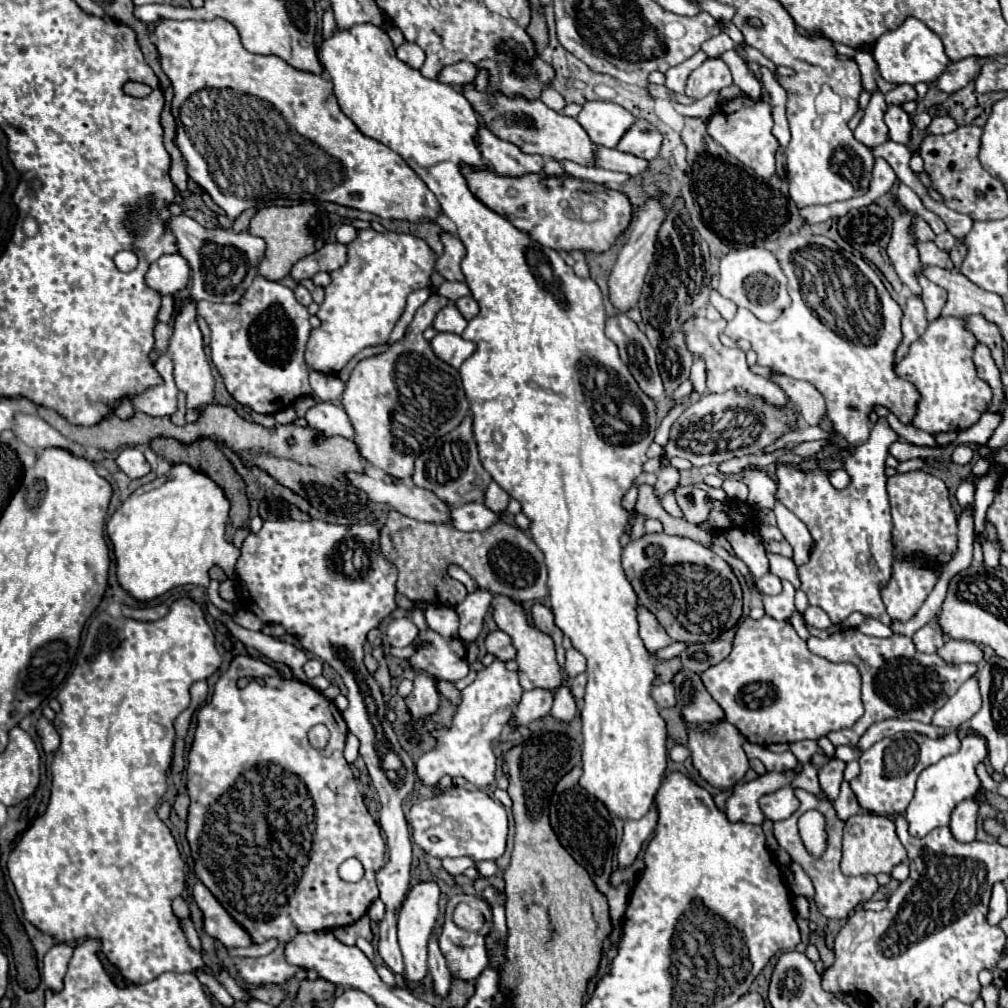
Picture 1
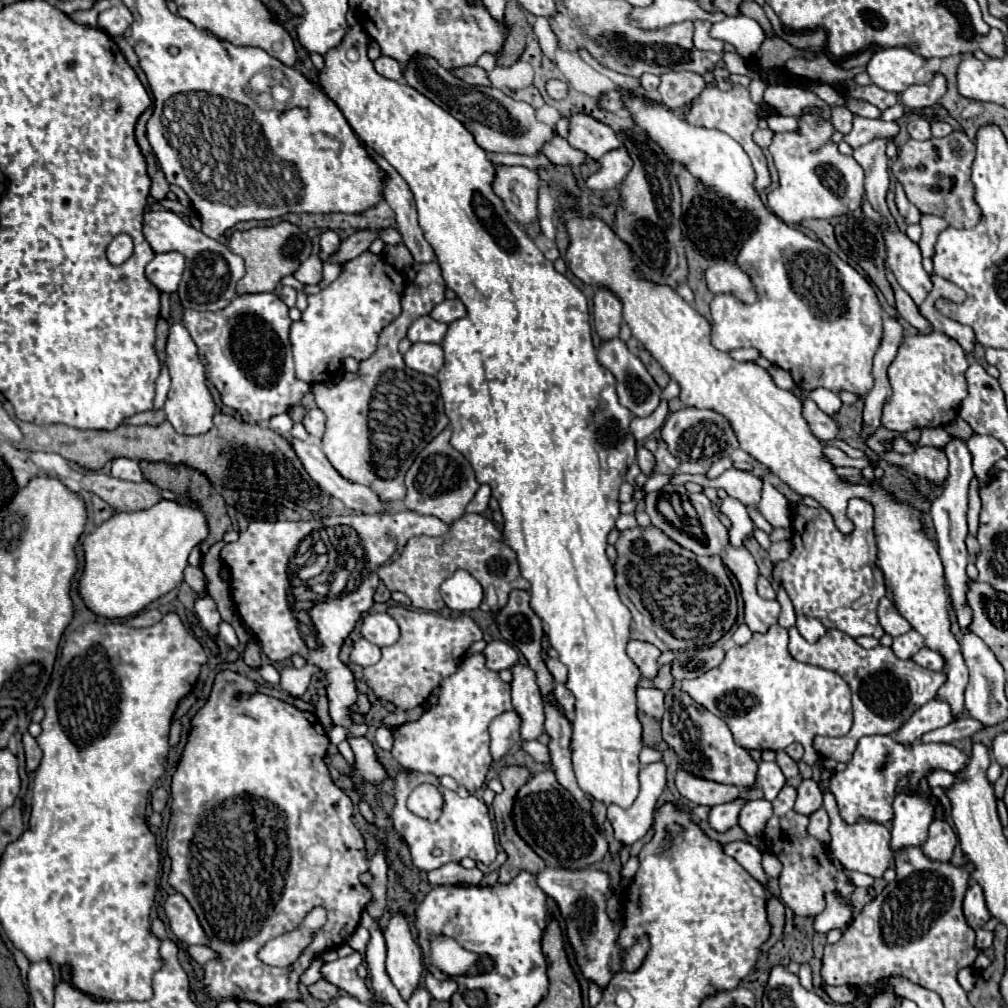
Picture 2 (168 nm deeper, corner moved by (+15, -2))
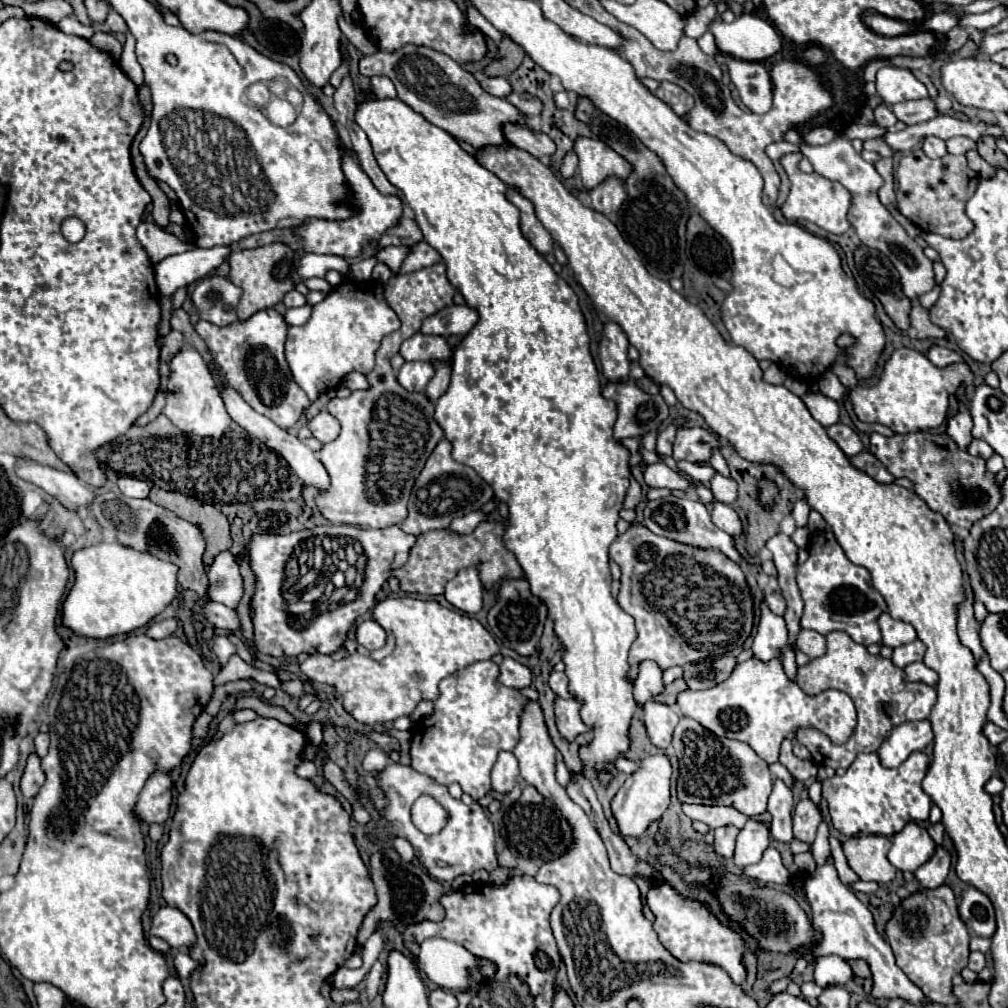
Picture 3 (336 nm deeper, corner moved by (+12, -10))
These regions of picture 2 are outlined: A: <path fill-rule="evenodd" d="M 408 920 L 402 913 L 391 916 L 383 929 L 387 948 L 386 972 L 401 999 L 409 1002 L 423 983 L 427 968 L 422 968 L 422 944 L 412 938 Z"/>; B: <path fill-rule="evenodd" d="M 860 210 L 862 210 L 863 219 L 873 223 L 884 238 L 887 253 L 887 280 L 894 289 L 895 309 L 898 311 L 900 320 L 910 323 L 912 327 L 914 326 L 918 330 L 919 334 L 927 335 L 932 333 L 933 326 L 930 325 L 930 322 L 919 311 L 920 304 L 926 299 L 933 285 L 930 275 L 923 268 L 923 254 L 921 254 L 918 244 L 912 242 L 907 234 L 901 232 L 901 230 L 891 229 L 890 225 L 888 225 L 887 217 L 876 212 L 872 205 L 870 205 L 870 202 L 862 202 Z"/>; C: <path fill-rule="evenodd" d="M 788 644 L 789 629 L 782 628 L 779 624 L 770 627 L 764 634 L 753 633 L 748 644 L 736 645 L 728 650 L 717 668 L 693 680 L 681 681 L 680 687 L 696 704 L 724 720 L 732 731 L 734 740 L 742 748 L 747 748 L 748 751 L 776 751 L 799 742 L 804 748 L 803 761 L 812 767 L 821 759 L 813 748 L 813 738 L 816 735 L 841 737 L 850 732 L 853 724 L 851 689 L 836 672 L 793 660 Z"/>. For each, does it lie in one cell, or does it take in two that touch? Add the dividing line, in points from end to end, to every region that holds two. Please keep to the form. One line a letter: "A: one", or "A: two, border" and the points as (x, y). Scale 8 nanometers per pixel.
A: one
B: two, border (888, 269), (896, 280), (896, 284), (909, 295), (918, 307)
C: one

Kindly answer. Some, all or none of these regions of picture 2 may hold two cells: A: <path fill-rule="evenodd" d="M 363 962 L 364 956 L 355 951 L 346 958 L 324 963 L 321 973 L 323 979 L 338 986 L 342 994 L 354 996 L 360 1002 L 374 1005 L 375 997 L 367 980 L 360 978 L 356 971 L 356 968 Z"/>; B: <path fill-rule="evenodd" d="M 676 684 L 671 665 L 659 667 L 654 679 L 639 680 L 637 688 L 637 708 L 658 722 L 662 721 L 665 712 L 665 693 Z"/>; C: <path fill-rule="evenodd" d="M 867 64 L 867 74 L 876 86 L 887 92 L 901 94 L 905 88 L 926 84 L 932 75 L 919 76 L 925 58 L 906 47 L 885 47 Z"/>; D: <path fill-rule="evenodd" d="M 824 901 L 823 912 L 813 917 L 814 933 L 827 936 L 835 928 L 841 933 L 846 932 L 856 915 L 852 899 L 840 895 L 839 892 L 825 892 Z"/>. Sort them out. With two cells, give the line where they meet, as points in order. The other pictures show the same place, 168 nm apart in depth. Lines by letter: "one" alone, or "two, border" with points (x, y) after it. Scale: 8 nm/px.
A: one
B: two, border (639, 687), (657, 687), (664, 693)
C: one
D: one

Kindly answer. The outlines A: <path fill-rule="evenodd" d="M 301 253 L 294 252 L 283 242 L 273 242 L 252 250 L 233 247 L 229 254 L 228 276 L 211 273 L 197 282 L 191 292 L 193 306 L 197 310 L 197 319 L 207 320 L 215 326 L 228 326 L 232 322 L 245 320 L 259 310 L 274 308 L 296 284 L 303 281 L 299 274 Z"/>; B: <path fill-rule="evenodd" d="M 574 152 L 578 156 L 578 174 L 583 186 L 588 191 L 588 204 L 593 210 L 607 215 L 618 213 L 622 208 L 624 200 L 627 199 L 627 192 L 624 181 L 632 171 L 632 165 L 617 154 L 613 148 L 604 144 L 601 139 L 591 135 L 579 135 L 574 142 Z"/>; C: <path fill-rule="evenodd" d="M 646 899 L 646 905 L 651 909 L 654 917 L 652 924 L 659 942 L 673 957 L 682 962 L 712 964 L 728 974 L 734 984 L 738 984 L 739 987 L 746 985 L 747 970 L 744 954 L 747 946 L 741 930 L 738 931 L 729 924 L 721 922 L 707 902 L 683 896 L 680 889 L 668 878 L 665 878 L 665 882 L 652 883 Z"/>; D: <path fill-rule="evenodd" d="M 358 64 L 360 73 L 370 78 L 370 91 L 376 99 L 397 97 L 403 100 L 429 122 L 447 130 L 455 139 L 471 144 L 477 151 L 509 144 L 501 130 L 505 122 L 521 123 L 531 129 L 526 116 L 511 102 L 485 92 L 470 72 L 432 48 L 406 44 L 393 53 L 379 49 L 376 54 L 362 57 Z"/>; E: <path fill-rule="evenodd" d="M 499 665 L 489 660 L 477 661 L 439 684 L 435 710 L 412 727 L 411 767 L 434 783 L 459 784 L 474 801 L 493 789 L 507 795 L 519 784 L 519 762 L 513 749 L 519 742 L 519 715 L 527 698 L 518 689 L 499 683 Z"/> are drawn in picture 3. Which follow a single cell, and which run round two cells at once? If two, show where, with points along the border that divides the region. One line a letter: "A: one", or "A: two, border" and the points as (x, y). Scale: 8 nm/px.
A: two, border (228, 276), (242, 290), (235, 312), (237, 317)
B: two, border (624, 180), (610, 174), (588, 191)
C: one
D: two, border (370, 78), (373, 75), (385, 75), (394, 85), (396, 96)
E: two, border (511, 751), (503, 749), (496, 755), (496, 760), (490, 769), (490, 786), (492, 788)

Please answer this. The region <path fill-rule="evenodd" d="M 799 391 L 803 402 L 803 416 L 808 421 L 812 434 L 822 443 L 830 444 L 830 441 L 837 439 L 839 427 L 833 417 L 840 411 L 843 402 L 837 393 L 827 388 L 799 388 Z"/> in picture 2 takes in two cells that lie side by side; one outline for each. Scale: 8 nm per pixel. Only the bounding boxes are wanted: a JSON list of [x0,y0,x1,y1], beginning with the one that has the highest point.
[[799,388,843,417],[801,398,839,444]]

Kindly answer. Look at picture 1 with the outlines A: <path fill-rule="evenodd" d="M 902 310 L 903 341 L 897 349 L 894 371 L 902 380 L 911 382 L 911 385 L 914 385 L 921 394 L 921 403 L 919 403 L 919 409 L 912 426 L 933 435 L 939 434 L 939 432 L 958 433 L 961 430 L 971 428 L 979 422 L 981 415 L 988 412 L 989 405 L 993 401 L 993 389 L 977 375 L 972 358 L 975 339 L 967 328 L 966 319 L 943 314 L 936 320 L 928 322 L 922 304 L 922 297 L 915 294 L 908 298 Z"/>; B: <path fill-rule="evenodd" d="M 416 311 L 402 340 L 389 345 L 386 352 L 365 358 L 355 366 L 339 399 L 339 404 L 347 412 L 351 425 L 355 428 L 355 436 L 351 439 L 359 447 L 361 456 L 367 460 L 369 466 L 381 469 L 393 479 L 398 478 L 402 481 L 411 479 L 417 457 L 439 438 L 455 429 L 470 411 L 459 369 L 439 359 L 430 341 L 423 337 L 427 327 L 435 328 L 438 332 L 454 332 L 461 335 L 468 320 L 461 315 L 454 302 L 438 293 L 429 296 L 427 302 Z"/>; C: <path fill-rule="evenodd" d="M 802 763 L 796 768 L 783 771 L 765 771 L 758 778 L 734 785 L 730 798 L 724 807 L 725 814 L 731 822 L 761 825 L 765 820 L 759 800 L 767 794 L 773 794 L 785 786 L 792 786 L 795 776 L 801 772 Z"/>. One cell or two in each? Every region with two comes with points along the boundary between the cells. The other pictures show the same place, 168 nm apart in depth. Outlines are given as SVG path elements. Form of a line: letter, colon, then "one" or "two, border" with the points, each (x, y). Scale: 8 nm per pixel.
A: two, border (928, 322), (923, 333), (907, 347), (907, 351), (896, 361)
B: two, border (449, 300), (434, 316), (432, 326)
C: one

